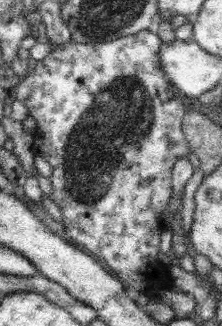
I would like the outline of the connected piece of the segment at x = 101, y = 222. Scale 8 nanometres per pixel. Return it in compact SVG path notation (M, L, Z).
M141 31L137 35L127 35L109 43L79 43L73 39L70 42L54 43L50 53L43 59L33 63L32 71L16 80L17 99L25 105L28 113L37 121L34 136L35 152L44 157L53 168L51 199L58 206L63 216L64 230L70 241L76 246L89 250L107 262L107 265L117 274L117 278L126 288L133 288L137 292L150 298L156 298L167 288L176 287L173 272L161 263L159 259L159 245L164 230L169 229L168 220L161 221L165 213L171 193L173 193L173 169L177 159L189 157L189 144L181 132L181 117L183 117L183 103L177 99L174 85L169 82L167 72L161 64L161 47L164 46L161 37L153 31Z

